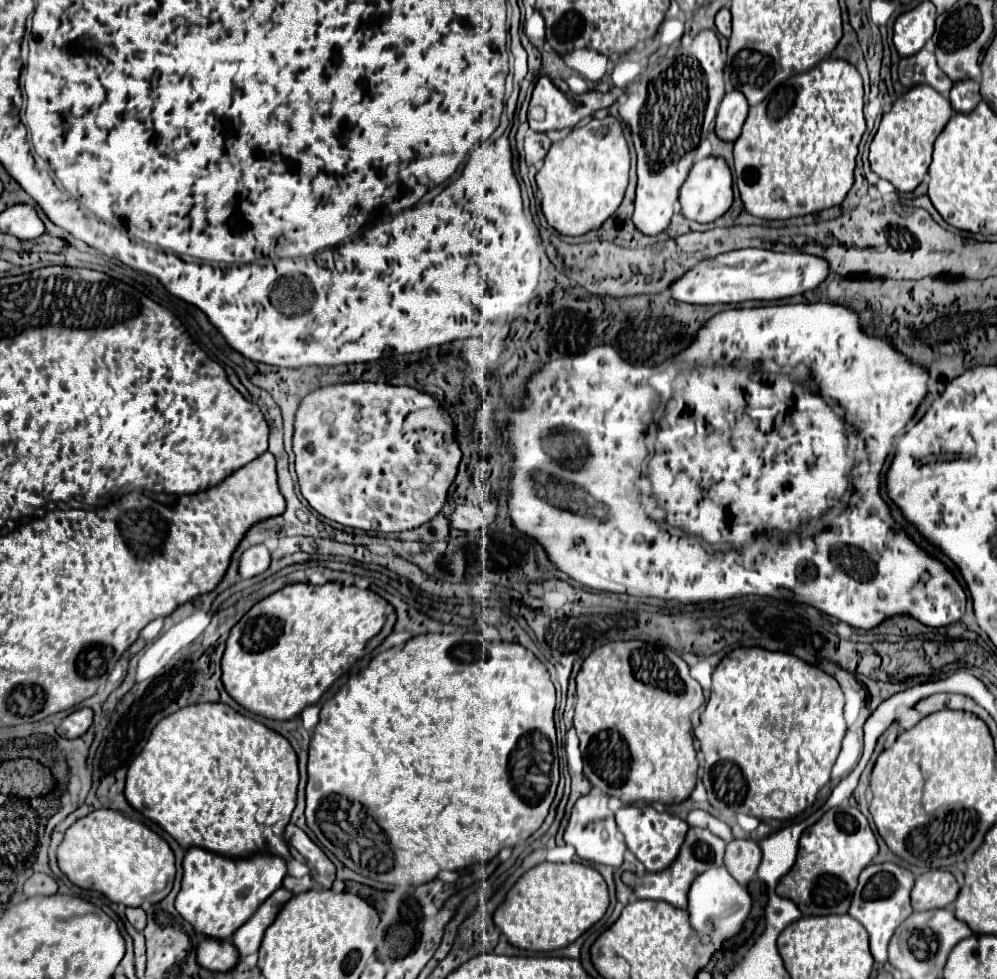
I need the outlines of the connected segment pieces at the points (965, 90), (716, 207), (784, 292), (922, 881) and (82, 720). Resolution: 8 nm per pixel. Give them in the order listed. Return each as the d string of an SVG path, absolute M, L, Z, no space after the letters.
M975 80L955 82L951 88L951 106L957 112L971 112L981 100L979 84Z
M707 156L695 162L693 168L689 170L687 180L681 186L679 202L681 202L681 214L689 220L707 224L707 222L715 222L717 218L721 218L733 204L733 176L725 158Z
M733 250L719 254L717 258L703 260L699 266L691 268L675 286L671 286L671 296L679 302L689 304L739 304L749 300L781 300L797 294L805 294L821 286L831 274L831 266L825 258L811 254L779 254L771 250Z
M929 870L915 878L911 904L915 910L945 908L957 898L957 892L959 892L959 884L951 872Z
M81 708L81 710L71 712L61 722L61 726L57 728L57 732L63 738L79 738L79 736L83 736L89 730L91 722L93 722L93 710L91 708Z

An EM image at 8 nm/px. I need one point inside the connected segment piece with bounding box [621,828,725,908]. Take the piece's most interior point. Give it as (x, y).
(701, 850)

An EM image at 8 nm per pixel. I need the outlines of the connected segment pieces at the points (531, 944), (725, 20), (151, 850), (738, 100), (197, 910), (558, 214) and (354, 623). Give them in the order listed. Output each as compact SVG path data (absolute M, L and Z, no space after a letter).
M541 862L527 870L507 892L505 900L493 914L495 926L507 936L507 940L525 950L549 952L563 948L577 940L587 928L591 928L607 910L609 892L603 876L585 864L551 864Z
M721 8L715 16L715 26L719 30L719 34L723 34L725 38L731 36L731 12L727 8Z
M95 810L67 828L57 850L57 862L75 886L101 892L123 906L161 902L171 892L175 878L175 856L169 844L145 824L117 810Z
M739 90L727 92L717 112L717 126L715 126L717 136L729 142L735 142L741 134L741 126L747 118L747 112L749 112L749 102L745 94Z
M191 846L183 858L183 884L177 894L177 912L195 928L195 932L211 938L231 938L253 912L269 898L287 874L285 860L275 854L259 852L249 858L229 858L199 846Z
M607 116L603 120L593 118L587 124L573 128L563 140L553 142L549 154L545 156L543 168L535 176L539 192L543 194L541 208L547 222L565 236L581 236L589 230L599 228L621 206L629 184L629 168L631 168L631 154L621 130L621 122L617 118L613 116Z
M309 582L287 584L285 588L259 600L231 628L221 660L225 690L237 704L253 714L273 720L291 720L305 706L315 704L325 694L325 690L355 664L357 658L363 658L373 648L377 648L391 634L393 624L393 606L371 590L343 586L339 582L327 582L323 586Z

